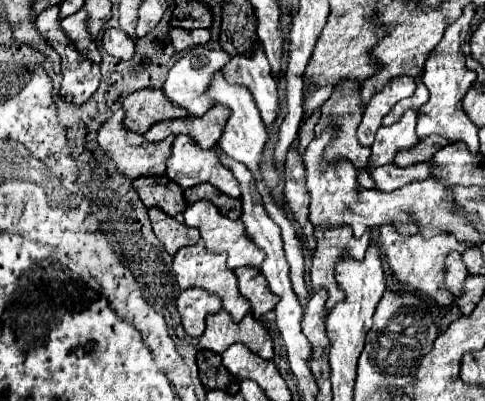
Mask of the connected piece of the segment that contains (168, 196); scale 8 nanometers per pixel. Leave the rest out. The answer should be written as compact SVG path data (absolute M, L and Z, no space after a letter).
M164 176L164 212L168 216L176 216L178 212L184 212L186 206L188 204L184 200L182 188Z

